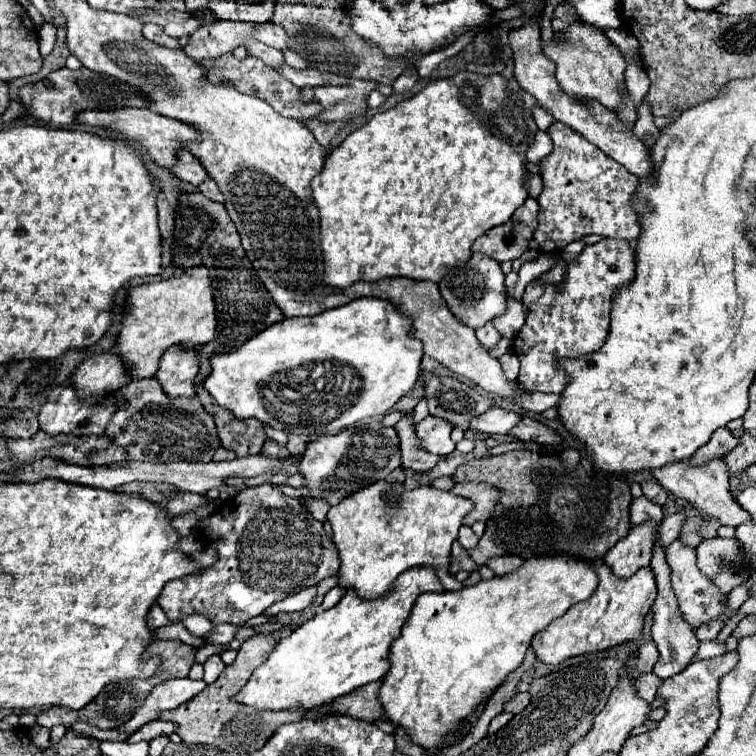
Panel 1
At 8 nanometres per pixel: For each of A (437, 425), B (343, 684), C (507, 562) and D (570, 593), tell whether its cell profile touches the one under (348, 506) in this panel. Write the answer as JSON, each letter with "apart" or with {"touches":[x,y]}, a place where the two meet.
{"A":"apart","B":{"touches":[395,579]},"C":"apart","D":{"touches":[454,590]}}

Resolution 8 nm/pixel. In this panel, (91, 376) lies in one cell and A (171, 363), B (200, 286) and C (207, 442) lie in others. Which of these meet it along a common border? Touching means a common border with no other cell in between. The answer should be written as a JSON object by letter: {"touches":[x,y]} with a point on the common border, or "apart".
{"A":"apart","B":{"touches":[123,361]},"C":{"touches":[123,386]}}

